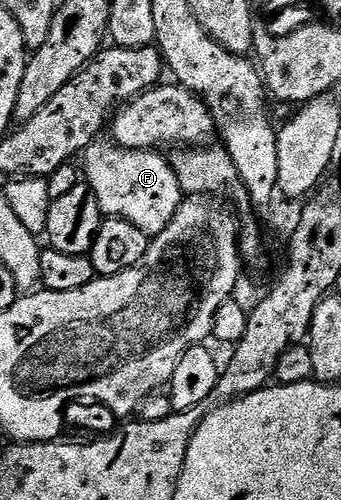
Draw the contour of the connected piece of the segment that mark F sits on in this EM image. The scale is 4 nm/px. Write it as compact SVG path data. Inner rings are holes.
M98 140L85 149L81 160L85 162L81 166L85 182L95 194L102 215L129 221L150 238L167 228L183 203L178 176L168 159L158 151L131 151L112 142Z

